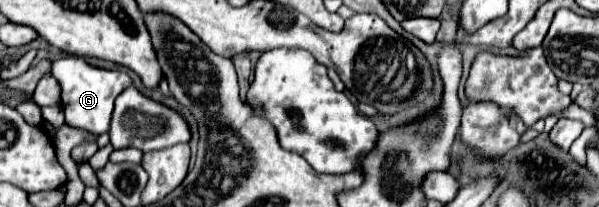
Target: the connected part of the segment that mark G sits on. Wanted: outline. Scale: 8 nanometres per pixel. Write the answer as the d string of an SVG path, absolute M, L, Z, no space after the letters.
M65 57L65 59L53 61L51 73L61 85L61 107L65 111L65 123L71 127L87 129L93 135L107 133L111 111L113 111L113 101L123 89L131 85L131 77L125 71L117 71L117 69L105 71L105 69L91 67L81 57Z

